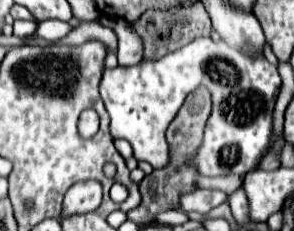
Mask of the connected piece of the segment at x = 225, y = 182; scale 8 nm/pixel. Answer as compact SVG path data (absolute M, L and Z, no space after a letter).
M225 175L225 177L199 177L197 179L197 187L203 187L203 189L219 189L227 195L231 195L233 191L237 191L243 183L243 177L239 175Z

